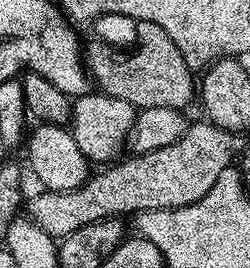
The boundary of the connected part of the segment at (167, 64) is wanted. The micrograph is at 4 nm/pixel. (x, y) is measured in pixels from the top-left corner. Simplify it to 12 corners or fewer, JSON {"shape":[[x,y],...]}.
{"shape":[[137,22],[120,50],[88,42],[83,61],[100,93],[134,110],[186,109],[187,56],[159,24]]}

